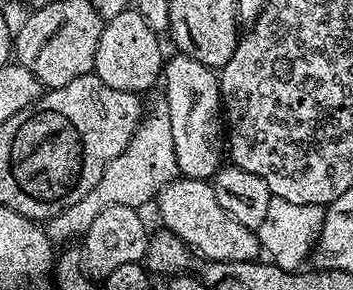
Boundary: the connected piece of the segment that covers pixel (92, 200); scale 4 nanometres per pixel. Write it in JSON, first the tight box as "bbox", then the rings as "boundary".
{"bbox":[46,101,178,244],"boundary":[[[156,101],[153,107],[147,108],[144,118],[140,120],[138,129],[132,135],[130,145],[126,145],[123,153],[114,157],[114,161],[110,161],[110,165],[106,165],[106,169],[102,173],[102,181],[98,181],[98,185],[94,185],[94,189],[90,189],[90,193],[86,193],[86,197],[82,197],[82,201],[70,205],[62,214],[55,215],[52,219],[47,220],[46,234],[53,244],[71,244],[88,232],[91,223],[94,222],[94,217],[98,217],[98,213],[102,213],[102,209],[106,209],[110,205],[143,208],[143,203],[148,203],[151,199],[153,202],[159,196],[160,190],[177,178],[177,175],[178,161],[174,157],[174,133],[170,133],[170,113],[164,102]]]}

